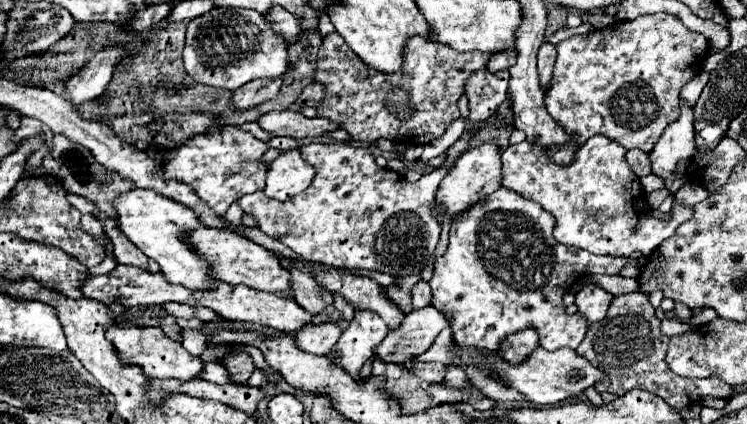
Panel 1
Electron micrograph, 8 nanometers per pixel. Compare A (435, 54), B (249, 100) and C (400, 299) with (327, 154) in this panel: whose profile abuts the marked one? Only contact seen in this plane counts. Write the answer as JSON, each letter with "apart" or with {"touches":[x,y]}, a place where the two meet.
{"A":{"touches":[357,143]},"B":"apart","C":{"touches":[408,275]}}

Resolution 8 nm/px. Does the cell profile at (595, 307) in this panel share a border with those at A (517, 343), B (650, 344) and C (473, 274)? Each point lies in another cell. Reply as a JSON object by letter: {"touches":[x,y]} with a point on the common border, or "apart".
{"A":"apart","B":{"touches":[606,312]},"C":{"touches":[584,317]}}

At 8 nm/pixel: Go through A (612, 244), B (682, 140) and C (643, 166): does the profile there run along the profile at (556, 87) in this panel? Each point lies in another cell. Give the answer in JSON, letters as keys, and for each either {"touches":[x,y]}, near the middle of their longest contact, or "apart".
{"A":{"touches":[579,147]},"B":{"touches":[666,127]},"C":{"touches":[637,148]}}

